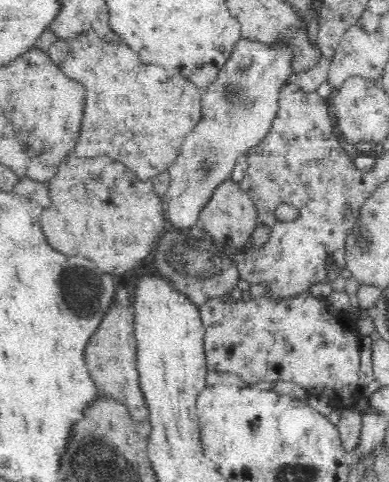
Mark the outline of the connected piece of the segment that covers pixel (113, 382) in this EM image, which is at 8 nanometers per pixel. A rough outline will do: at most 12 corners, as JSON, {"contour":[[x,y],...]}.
{"contour":[[112,306],[88,341],[98,390],[150,422],[135,316]]}

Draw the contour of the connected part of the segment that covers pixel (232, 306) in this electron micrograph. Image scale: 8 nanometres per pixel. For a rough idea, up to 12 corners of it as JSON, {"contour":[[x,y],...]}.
{"contour":[[308,292],[197,305],[207,371],[360,397],[360,335]]}

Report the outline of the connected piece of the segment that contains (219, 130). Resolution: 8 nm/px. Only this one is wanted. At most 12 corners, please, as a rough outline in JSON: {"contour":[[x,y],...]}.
{"contour":[[240,39],[206,92],[163,199],[199,224],[268,133],[288,51]]}

